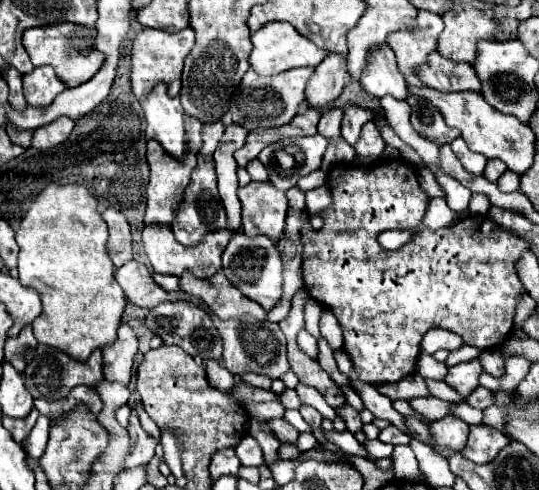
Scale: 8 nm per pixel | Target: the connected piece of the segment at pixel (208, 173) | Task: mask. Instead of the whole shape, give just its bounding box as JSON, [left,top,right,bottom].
[171,123,225,245]

